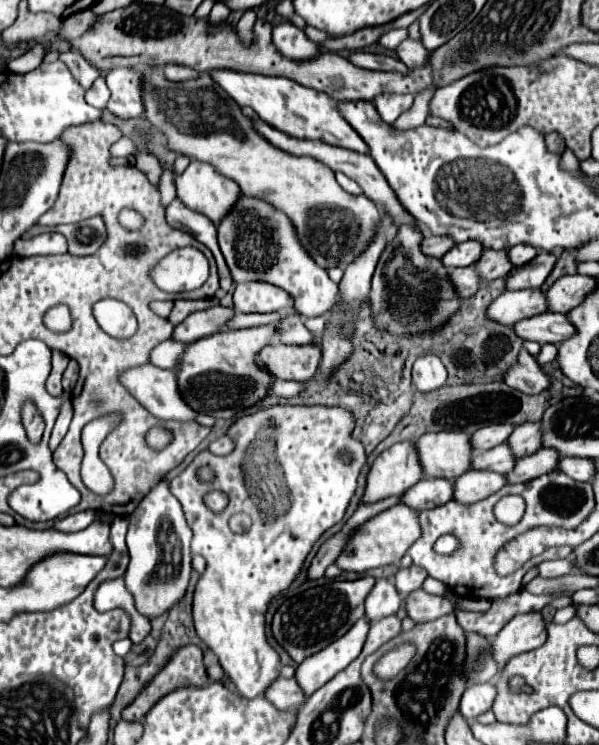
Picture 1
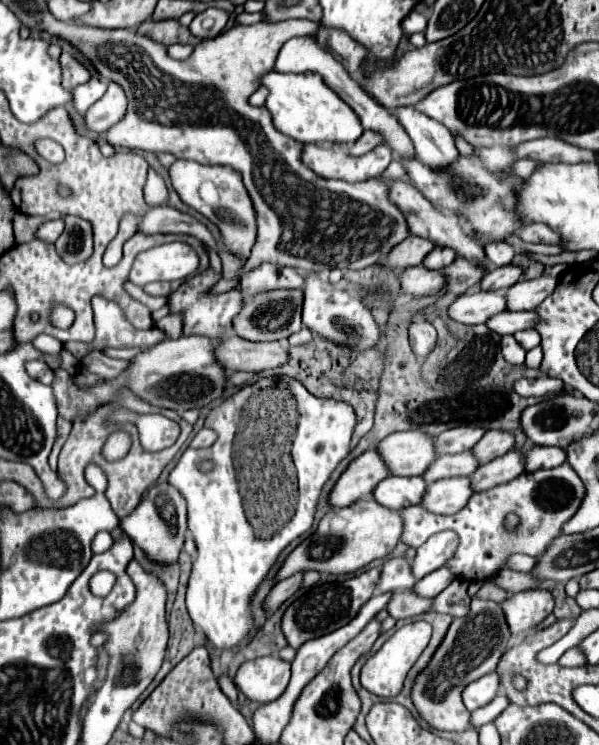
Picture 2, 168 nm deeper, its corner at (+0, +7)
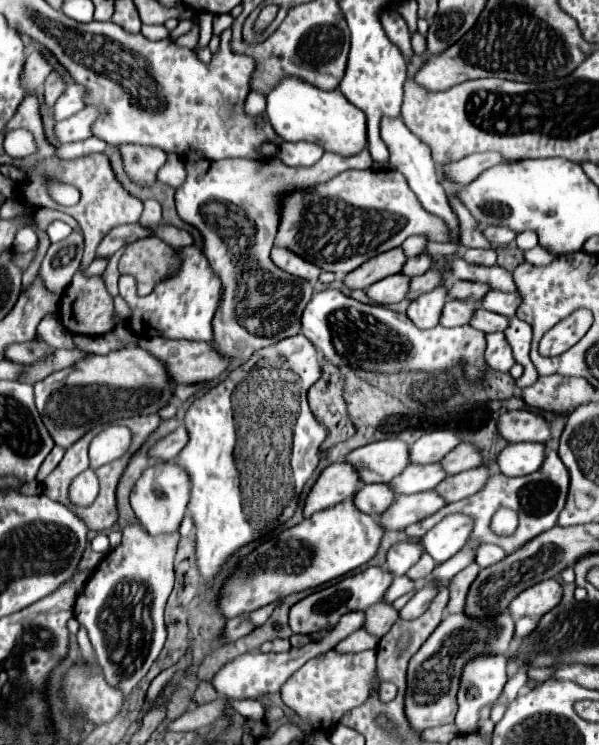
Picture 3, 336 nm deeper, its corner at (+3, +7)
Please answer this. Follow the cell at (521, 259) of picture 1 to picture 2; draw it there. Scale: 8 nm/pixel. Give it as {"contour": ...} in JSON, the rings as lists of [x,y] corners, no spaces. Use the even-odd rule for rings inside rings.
{"contour":[[[491,242],[485,246],[485,254],[493,266],[507,266],[517,254],[517,246],[511,246],[507,242]]]}

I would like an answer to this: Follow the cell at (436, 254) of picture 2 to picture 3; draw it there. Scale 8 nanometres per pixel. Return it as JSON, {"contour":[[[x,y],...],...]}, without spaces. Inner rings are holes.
{"contour":[[[428,254],[414,256],[414,258],[410,258],[410,260],[404,264],[402,274],[412,276],[412,278],[414,278],[414,276],[420,276],[420,274],[424,274],[424,272],[428,272],[428,270],[430,270],[432,262],[434,262],[434,258],[432,258],[432,256],[428,256]]]}

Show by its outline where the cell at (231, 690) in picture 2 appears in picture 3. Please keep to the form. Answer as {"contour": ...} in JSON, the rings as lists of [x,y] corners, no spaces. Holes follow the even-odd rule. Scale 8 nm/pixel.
{"contour":[[[233,700],[232,709],[245,719],[262,720],[265,714],[265,709],[258,700]]]}

